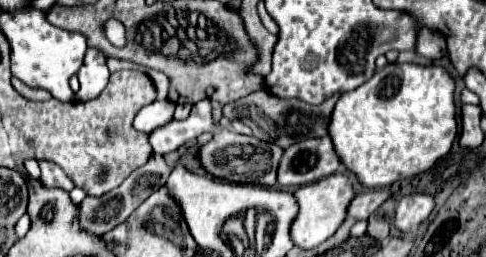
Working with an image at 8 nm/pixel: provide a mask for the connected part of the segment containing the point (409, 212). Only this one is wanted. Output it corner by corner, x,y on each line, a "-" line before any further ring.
426,193
406,195
396,205
394,225
406,233
406,231
410,231
410,225
420,225
422,221
426,221
430,217
430,213
434,211
434,205
436,205
436,201
432,195
426,195

